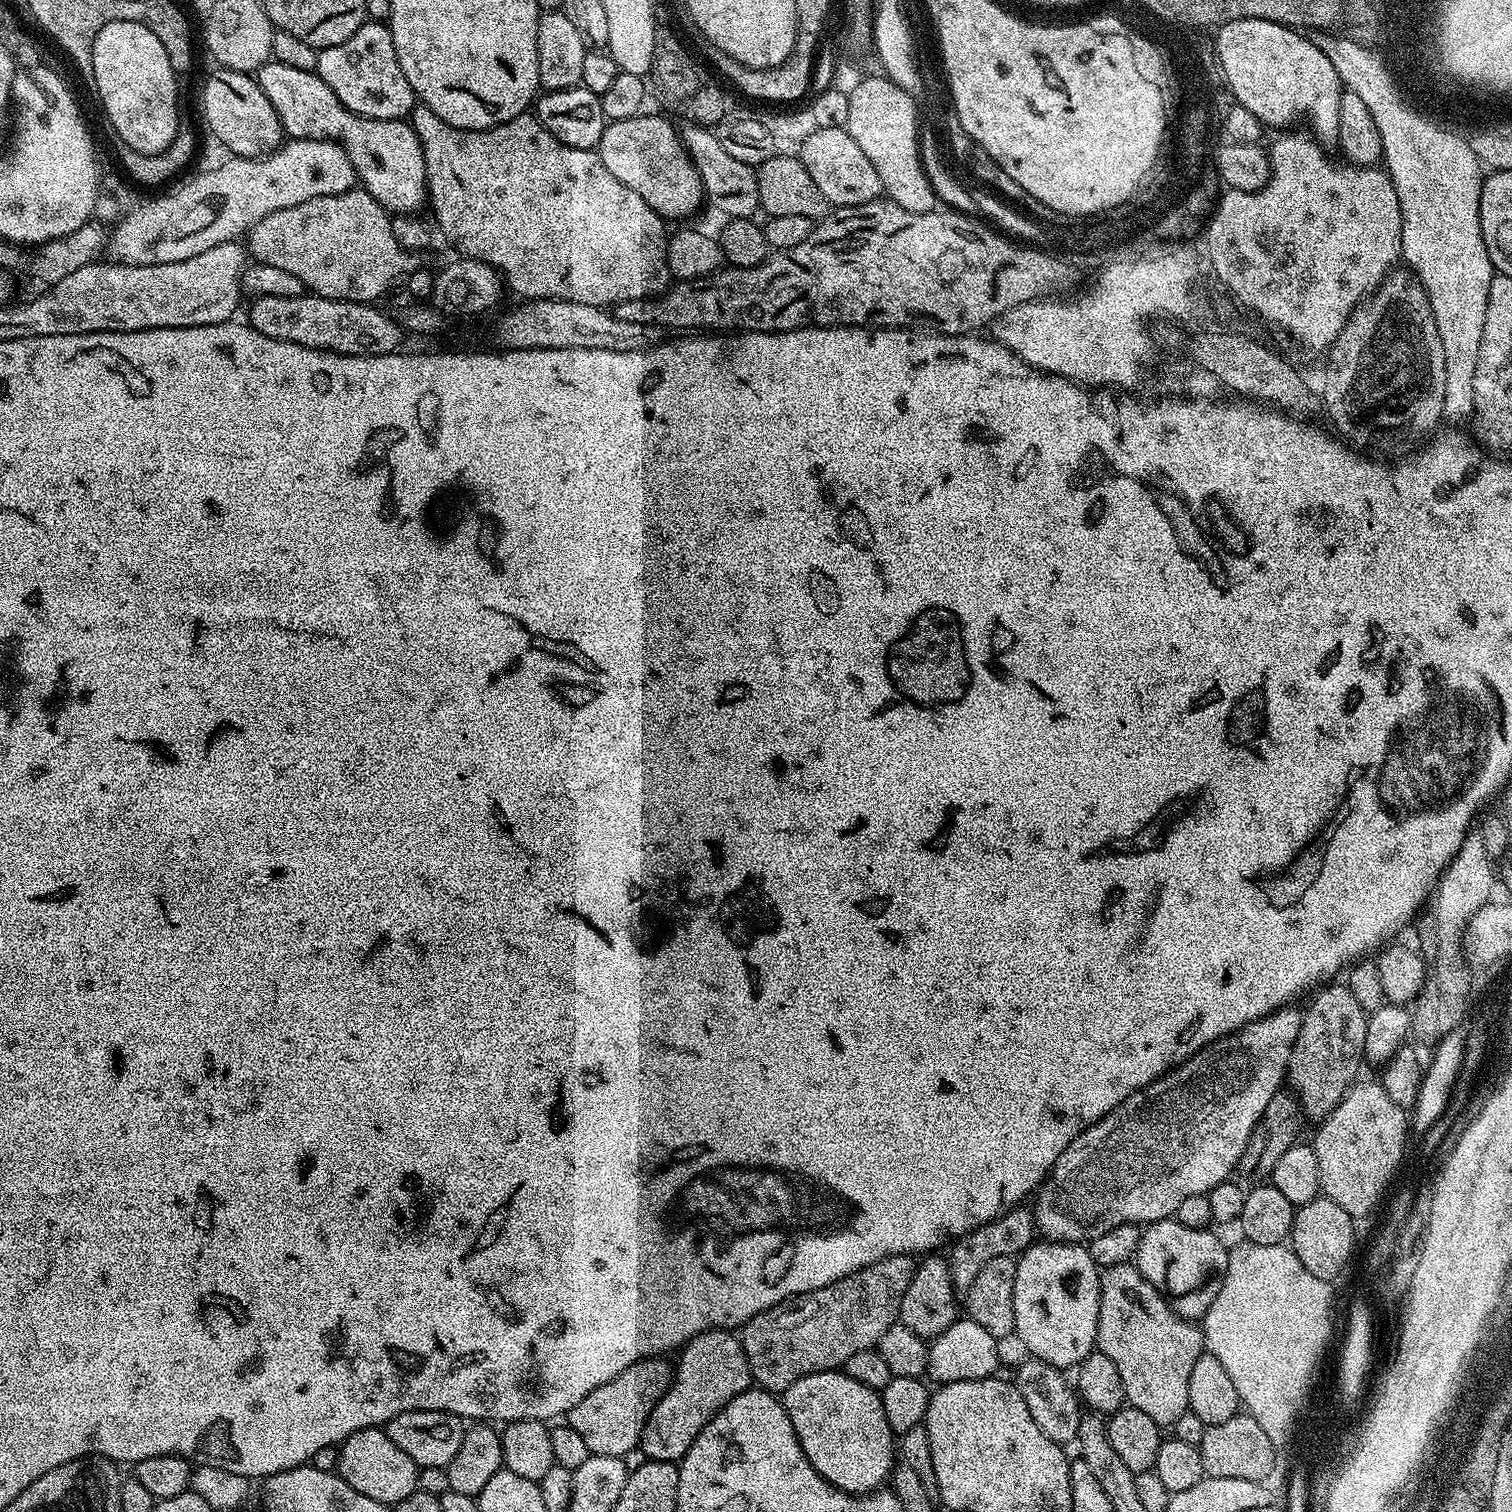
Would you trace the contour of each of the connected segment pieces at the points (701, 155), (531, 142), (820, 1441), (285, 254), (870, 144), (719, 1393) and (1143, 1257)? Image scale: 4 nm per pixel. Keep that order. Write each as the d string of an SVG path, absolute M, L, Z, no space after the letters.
M691 122L685 123L684 126L685 128L679 129L680 138L684 142L684 149L687 150L692 165L698 170L707 203L712 203L724 218L747 220L755 217L755 212L761 211L756 168L746 162L738 162L738 158L730 155L722 147L722 142L718 142L711 127Z
M417 106L410 113L410 123L418 142L422 146L422 154L426 162L426 182L428 183L427 203L432 204L432 212L436 215L435 227L457 248L461 257L469 260L481 260L500 273L507 291L517 292L520 298L529 300L565 300L566 302L582 302L586 306L608 308L613 304L655 298L668 291L674 283L674 277L668 265L669 229L664 229L665 217L659 216L639 194L634 194L630 186L622 186L606 166L602 166L599 151L590 148L566 146L550 130L546 130L535 115L525 114L518 118L510 118L510 122L502 122L493 128L483 128L477 132L469 132L466 128L455 128L450 122L442 122L434 110Z
M843 1370L815 1372L814 1374L806 1374L806 1378L798 1378L798 1382L794 1382L788 1387L782 1394L782 1403L790 1422L794 1426L794 1434L798 1438L810 1466L814 1466L814 1470L818 1470L818 1474L822 1474L822 1478L826 1478L826 1482L830 1482L838 1490L852 1493L853 1496L863 1496L869 1492L875 1492L883 1489L889 1483L893 1467L898 1460L898 1440L893 1433L890 1422L886 1420L886 1410L882 1410L882 1398L877 1389L862 1386L862 1382L854 1382L854 1378L850 1378Z
M360 186L342 194L310 198L310 202L266 214L266 218L262 218L262 222L255 224L247 233L246 248L251 255L252 252L256 255L253 257L259 263L278 266L278 270L287 270L302 278L309 293L331 300L353 300L359 304L376 302L395 280L403 281L409 272L416 271L422 264L419 255L398 246L392 229L392 216Z
M884 74L865 75L854 92L848 95L850 118L846 131L858 142L862 154L874 162L887 199L911 212L930 212L937 207L938 197L924 172L916 136L917 101Z
M712 1328L698 1334L679 1349L678 1356L680 1361L675 1361L672 1384L648 1415L638 1445L649 1460L683 1460L700 1431L735 1396L747 1392L754 1384L741 1337L731 1331Z
M1169 1218L1141 1231L1134 1263L1142 1278L1164 1295L1181 1318L1196 1322L1204 1317L1222 1286L1229 1251L1229 1245L1224 1245L1212 1230L1182 1226L1182 1222Z

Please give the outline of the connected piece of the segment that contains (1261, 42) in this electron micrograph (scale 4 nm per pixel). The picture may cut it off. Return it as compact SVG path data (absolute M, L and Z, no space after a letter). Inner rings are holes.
M1235 20L1220 25L1215 36L1216 58L1235 103L1246 106L1246 110L1250 110L1250 114L1254 114L1254 118L1261 120L1269 129L1280 130L1285 126L1295 125L1292 123L1299 116L1305 116L1312 123L1311 131L1317 140L1328 146L1337 143L1338 106L1342 85L1338 70L1334 70L1334 62L1330 62L1330 58L1326 58L1326 54L1322 54L1322 50L1314 46L1311 38L1303 31L1269 20Z

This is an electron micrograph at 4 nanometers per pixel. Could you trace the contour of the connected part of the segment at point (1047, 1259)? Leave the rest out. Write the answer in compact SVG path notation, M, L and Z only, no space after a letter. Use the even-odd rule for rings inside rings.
M1034 1242L1020 1253L1014 1274L1014 1336L1028 1347L1029 1357L1061 1370L1072 1370L1091 1354L1096 1348L1100 1273L1101 1269L1097 1268L1094 1258L1090 1258L1084 1244Z

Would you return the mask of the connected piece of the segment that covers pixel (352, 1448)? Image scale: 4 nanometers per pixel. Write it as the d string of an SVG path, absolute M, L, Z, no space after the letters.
M363 1428L350 1438L346 1438L339 1445L336 1458L336 1472L358 1494L366 1494L366 1498L374 1498L374 1502L382 1502L389 1506L395 1506L402 1502L410 1493L417 1491L416 1474L417 1467L410 1454L398 1450L394 1442L390 1442L387 1431L380 1428Z

